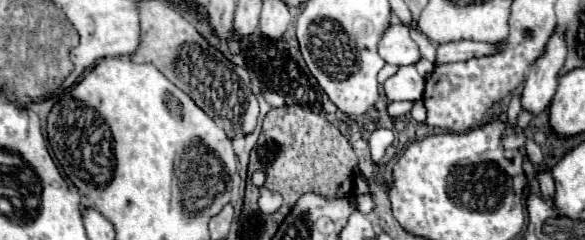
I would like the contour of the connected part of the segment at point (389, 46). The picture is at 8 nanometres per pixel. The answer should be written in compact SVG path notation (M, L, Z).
M389 25L379 41L379 55L391 65L415 65L421 59L417 45L409 37L409 29L399 25Z

